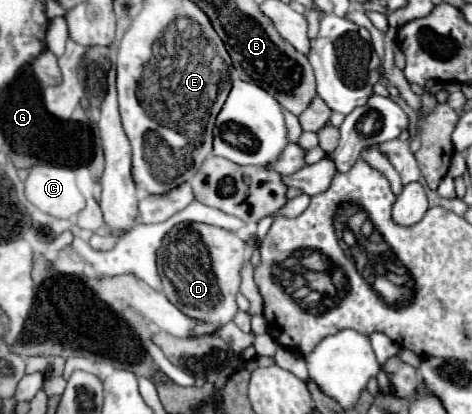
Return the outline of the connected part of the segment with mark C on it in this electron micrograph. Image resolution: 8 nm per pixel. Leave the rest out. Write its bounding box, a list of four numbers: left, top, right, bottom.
[24,163,84,217]

